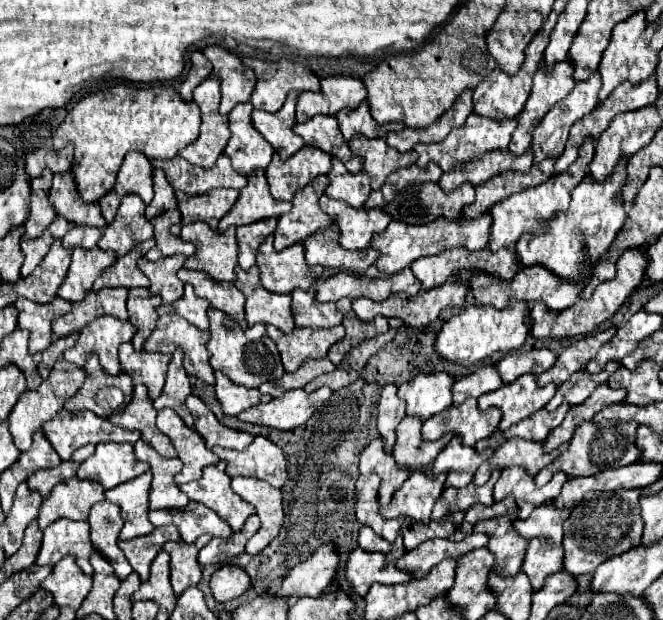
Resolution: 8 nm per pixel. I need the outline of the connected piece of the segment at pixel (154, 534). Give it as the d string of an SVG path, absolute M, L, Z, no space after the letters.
M172 524L154 528L146 536L138 536L138 538L124 540L124 542L120 540L118 546L126 554L134 572L140 574L142 582L146 582L150 578L152 560L156 558L156 554L162 550L164 542L168 542L168 540L180 540L180 534L176 532L176 526L172 526Z

